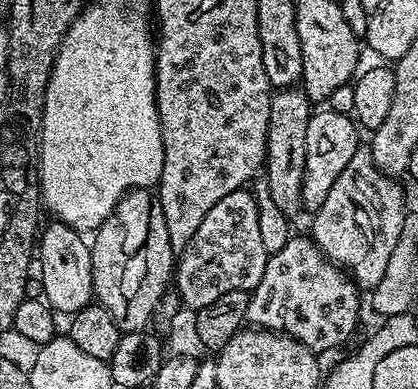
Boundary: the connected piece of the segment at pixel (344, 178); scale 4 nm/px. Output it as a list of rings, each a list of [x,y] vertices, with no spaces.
[[[353,155],[348,168],[344,168],[344,172],[336,176],[336,184],[332,184],[332,192],[328,192],[328,197],[325,198],[322,207],[313,211],[312,237],[317,242],[318,249],[331,262],[345,268],[351,279],[358,275],[358,260],[368,260],[364,258],[366,256],[364,248],[374,246],[372,240],[368,240],[368,236],[376,234],[374,228],[386,228],[380,224],[380,206],[383,205],[382,190],[378,190],[375,194],[358,192],[358,158]]]

